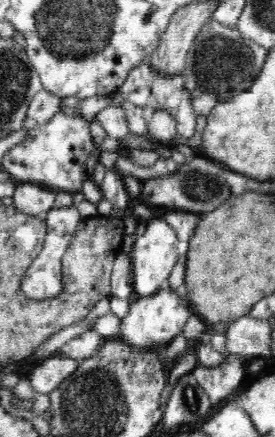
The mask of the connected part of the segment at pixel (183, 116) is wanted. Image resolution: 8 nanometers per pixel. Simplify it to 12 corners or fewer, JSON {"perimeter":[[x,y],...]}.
{"perimeter":[[146,60],[119,92],[134,108],[167,111],[178,141],[195,134],[184,73],[160,74]]}

